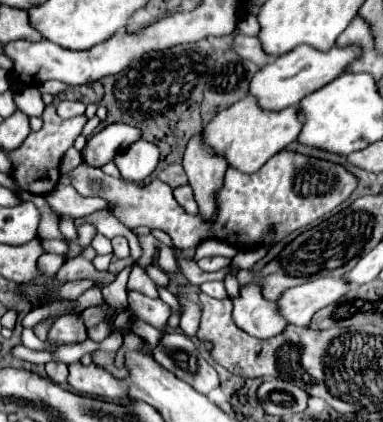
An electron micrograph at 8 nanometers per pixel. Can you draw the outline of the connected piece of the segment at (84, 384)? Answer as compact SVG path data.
M72 363L68 365L70 369L70 375L68 375L68 383L84 393L84 395L90 395L90 397L104 397L108 401L120 401L120 403L126 403L130 401L128 397L128 381L122 379L114 379L108 371L96 367L94 363L84 367L82 363Z

